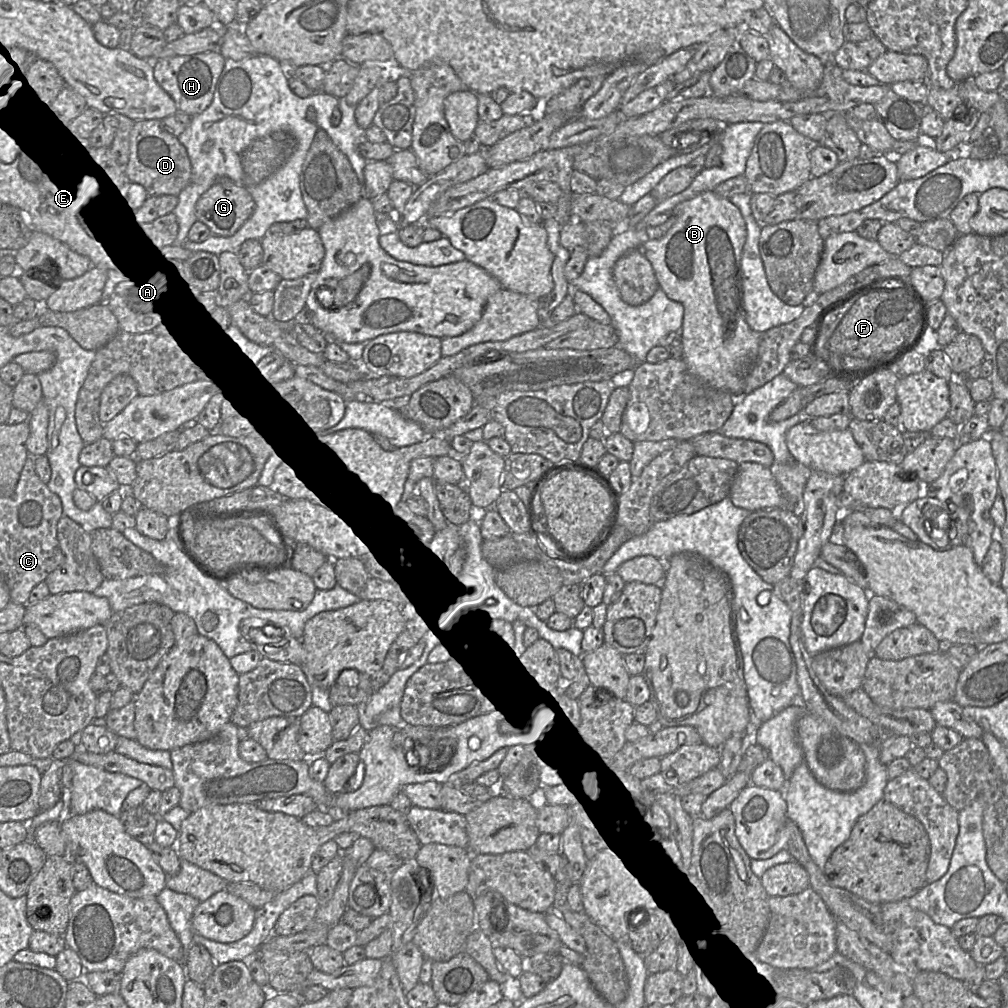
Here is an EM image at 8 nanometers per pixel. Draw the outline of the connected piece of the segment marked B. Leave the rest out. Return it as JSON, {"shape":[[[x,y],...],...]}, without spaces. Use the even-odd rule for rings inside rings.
{"shape":[[[714,191],[702,192],[678,204],[672,213],[676,214],[676,221],[670,230],[662,238],[647,240],[641,251],[653,267],[659,287],[669,299],[684,307],[679,336],[683,360],[689,372],[706,386],[741,397],[744,395],[745,378],[758,353],[761,336],[747,324],[743,302],[741,257],[747,237],[745,220],[738,207]]]}

